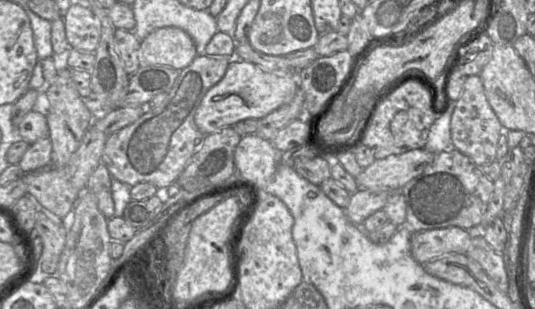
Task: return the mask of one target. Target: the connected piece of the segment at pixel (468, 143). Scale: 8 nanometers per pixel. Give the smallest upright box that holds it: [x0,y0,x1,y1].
[450,75,502,165]

